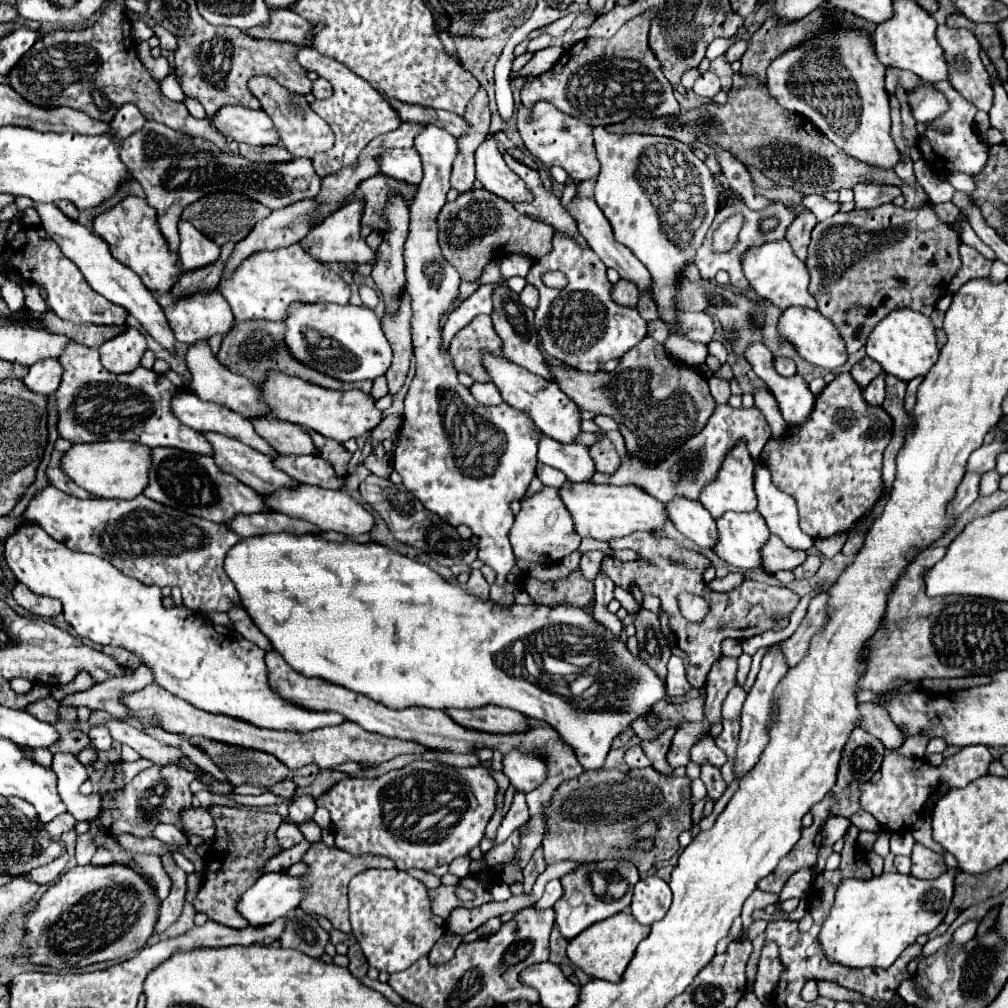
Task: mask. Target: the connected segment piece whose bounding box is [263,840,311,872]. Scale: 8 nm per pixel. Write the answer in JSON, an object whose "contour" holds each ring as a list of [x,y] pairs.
{"contour":[[[303,840],[303,842],[295,844],[293,848],[283,850],[279,856],[271,858],[271,860],[265,864],[265,868],[263,868],[263,870],[265,870],[265,872],[283,872],[283,870],[287,870],[289,866],[293,866],[295,862],[303,860],[305,850],[309,850],[309,848],[311,848],[311,842]]]}

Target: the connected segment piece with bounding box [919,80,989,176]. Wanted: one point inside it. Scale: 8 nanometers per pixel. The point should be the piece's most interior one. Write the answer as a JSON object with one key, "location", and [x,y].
{"location":[950,143]}

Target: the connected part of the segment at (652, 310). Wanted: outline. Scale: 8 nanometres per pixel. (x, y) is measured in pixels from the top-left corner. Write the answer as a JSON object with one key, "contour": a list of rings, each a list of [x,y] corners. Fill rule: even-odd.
{"contour":[[[648,292],[639,297],[636,308],[638,309],[640,316],[646,321],[658,319],[656,305]]]}

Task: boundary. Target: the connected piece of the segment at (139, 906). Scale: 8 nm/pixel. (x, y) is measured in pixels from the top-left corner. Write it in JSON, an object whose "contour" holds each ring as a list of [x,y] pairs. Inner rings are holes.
{"contour":[[[125,864],[75,866],[51,886],[29,914],[25,956],[33,964],[83,968],[143,948],[155,932],[161,900],[139,872]]]}

